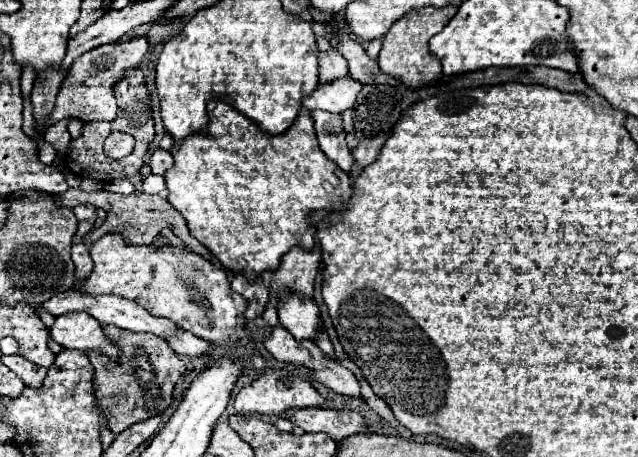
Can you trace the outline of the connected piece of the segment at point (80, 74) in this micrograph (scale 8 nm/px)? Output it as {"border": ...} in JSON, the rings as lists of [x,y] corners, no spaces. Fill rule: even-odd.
{"border":[[[132,38],[128,42],[112,42],[112,44],[98,46],[96,50],[88,50],[88,54],[76,58],[66,78],[62,80],[60,92],[56,96],[56,108],[50,114],[50,120],[52,122],[58,122],[62,118],[78,118],[82,122],[114,120],[118,112],[114,86],[126,74],[126,70],[138,68],[142,64],[142,58],[146,56],[146,52],[148,52],[148,40]]]}

